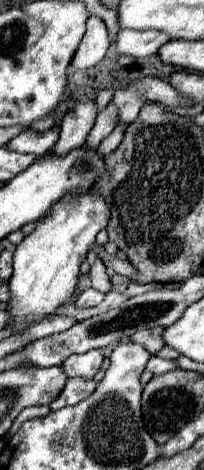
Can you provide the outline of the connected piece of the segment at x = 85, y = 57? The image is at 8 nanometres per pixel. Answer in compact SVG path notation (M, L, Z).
M91 16L87 20L87 32L73 56L71 68L75 70L87 70L91 66L95 66L97 62L101 62L107 54L109 48L109 36L107 36L107 28L103 24L101 18Z

